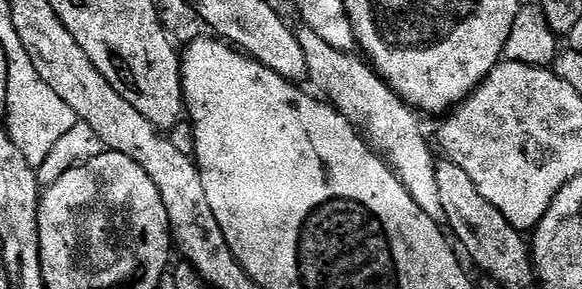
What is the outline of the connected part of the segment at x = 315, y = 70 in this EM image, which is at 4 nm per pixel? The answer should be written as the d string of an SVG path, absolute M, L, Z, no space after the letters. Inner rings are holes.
M306 28L303 31L298 34L298 39L304 48L309 81L314 81L323 90L321 93L330 105L339 110L355 130L365 135L375 151L385 155L416 205L433 222L445 223L447 217L442 203L442 189L438 183L436 157L422 135L419 115L398 97L397 92L381 78L369 61L361 57L358 59L357 53L337 50L314 30Z

